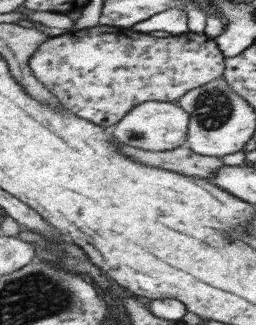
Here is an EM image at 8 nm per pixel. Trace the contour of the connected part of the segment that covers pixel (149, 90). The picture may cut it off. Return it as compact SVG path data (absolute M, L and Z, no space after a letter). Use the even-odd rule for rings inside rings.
M99 24L49 38L35 51L29 66L69 111L109 129L141 103L179 100L189 91L221 79L225 57L206 33L189 31L159 38L132 28Z

